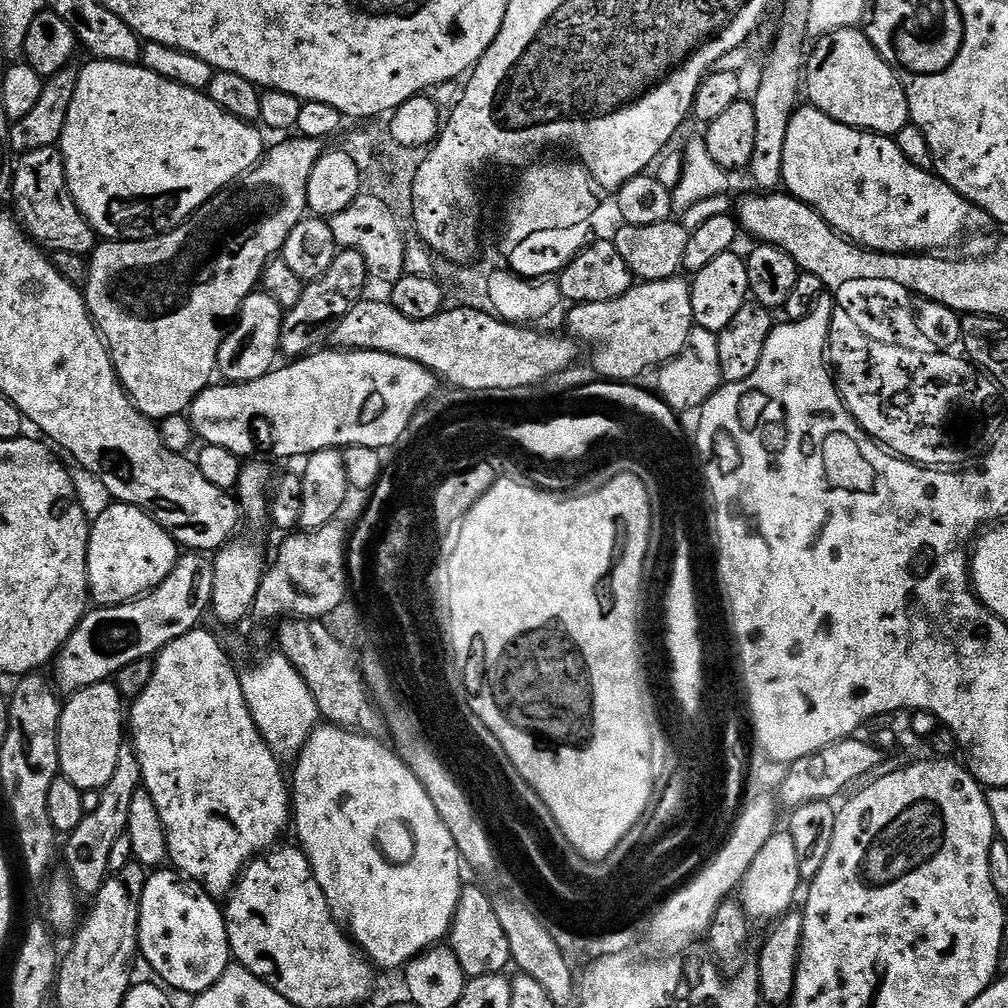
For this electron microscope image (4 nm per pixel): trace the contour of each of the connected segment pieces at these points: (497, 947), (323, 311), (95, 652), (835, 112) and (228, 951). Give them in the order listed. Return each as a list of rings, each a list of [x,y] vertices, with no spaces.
[[[461,887],[456,913],[452,919],[450,949],[457,956],[466,977],[494,976],[512,964],[510,945],[503,933],[502,925],[495,914],[493,899],[480,888]]]
[[[349,248],[337,251],[334,262],[330,262],[330,270],[320,280],[313,280],[300,296],[300,301],[292,309],[283,313],[280,322],[279,351],[288,358],[307,356],[313,350],[321,347],[320,340],[312,336],[315,328],[331,325],[345,316],[350,309],[359,304],[365,295],[364,287],[370,284],[370,277],[366,270],[366,262],[360,254]]]
[[[196,554],[181,555],[172,573],[151,592],[126,604],[96,606],[85,611],[79,624],[68,635],[68,640],[55,657],[55,687],[61,693],[71,694],[86,686],[111,681],[123,667],[130,666],[139,660],[155,657],[170,642],[182,638],[187,632],[197,631],[199,624],[196,623],[199,622],[200,615],[209,611],[212,602],[212,570],[207,563],[203,564],[199,559],[203,560]]]
[[[859,27],[838,30],[829,36],[819,37],[815,43],[816,49],[813,52],[811,49],[802,77],[807,103],[839,124],[859,128],[862,132],[875,132],[877,136],[896,137],[910,122],[908,99],[894,70],[881,58],[878,50],[874,50],[863,31]]]
[[[153,871],[144,881],[136,935],[138,952],[169,989],[199,994],[212,988],[234,960],[224,913],[213,897],[195,896],[175,871],[164,871]]]

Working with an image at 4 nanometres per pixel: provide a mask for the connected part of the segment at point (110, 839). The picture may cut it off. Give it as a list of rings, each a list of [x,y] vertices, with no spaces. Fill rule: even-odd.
[[[121,745],[118,754],[118,765],[115,767],[114,776],[102,788],[99,793],[99,804],[95,811],[85,813],[82,822],[67,837],[66,848],[62,850],[62,860],[68,868],[67,875],[73,887],[81,894],[94,896],[100,891],[101,885],[108,876],[108,864],[110,851],[118,837],[126,831],[127,820],[130,810],[130,802],[133,795],[141,785],[141,768],[137,762],[136,752],[131,745]]]

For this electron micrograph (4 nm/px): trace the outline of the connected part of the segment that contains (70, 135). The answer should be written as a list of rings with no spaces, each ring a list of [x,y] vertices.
[[[97,59],[88,63],[92,64],[86,65],[76,76],[76,86],[69,102],[65,126],[61,130],[58,147],[60,156],[64,159],[64,173],[68,179],[68,189],[72,200],[76,204],[76,209],[86,218],[89,226],[96,231],[97,237],[108,242],[115,242],[118,240],[150,240],[154,236],[160,236],[163,232],[168,232],[190,219],[211,196],[218,194],[228,185],[235,184],[240,177],[260,163],[266,151],[266,143],[264,144],[263,138],[260,137],[261,129],[253,126],[247,120],[240,120],[236,116],[231,116],[229,112],[223,112],[204,92],[195,92],[186,86],[178,86],[154,74],[139,63],[119,64]]]

